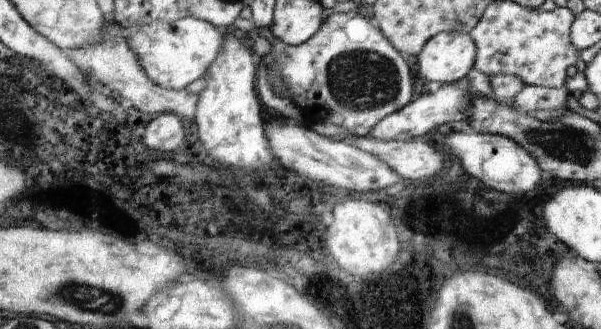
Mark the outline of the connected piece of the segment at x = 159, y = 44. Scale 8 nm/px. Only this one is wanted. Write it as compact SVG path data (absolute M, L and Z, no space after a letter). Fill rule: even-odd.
M194 17L181 18L171 23L153 22L149 26L129 26L123 30L129 47L136 52L149 78L171 90L183 90L204 77L209 64L216 60L223 46L223 34L211 22Z

